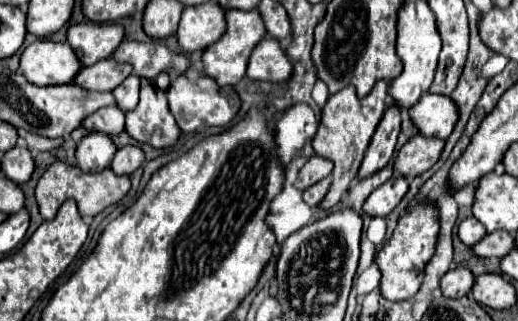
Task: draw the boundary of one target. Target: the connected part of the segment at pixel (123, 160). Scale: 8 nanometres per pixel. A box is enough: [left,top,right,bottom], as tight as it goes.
[111,145,145,175]

